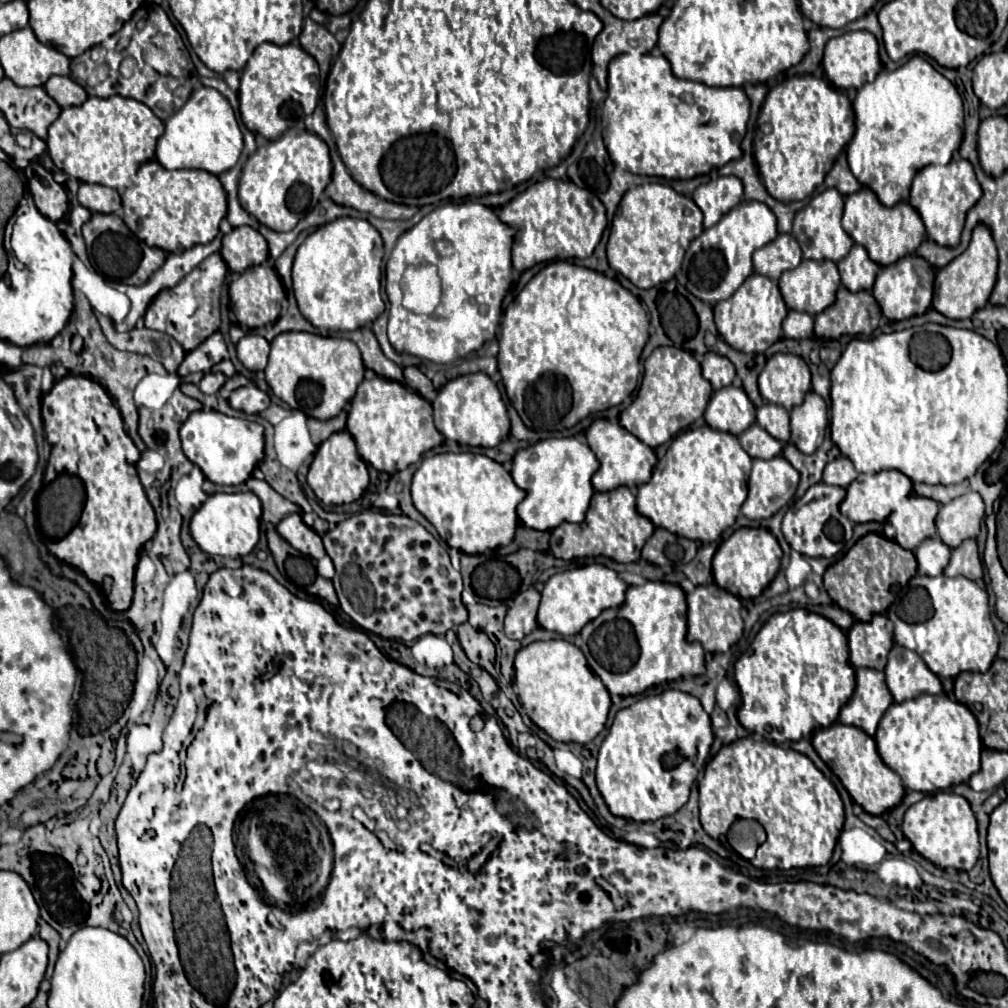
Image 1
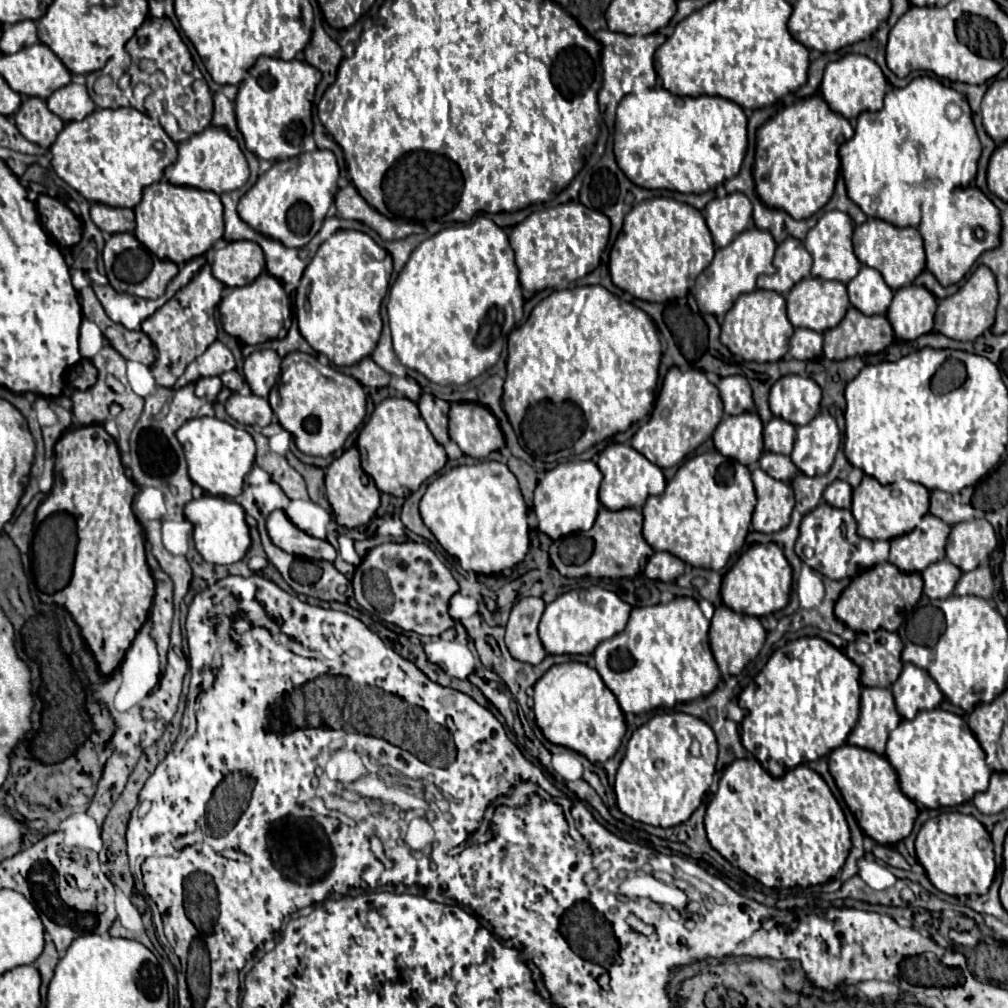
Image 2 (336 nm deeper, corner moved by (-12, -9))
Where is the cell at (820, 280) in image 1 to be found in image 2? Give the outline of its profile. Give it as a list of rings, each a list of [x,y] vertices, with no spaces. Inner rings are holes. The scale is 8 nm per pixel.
[[[804,278],[800,280],[790,294],[786,296],[786,308],[788,308],[788,320],[796,328],[810,328],[816,332],[824,332],[834,328],[846,314],[850,302],[846,294],[846,286],[842,282],[830,282],[822,278]]]

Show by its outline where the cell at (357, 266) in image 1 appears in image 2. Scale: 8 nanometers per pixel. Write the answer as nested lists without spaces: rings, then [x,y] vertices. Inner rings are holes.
[[[338,230],[336,234],[332,234],[306,266],[296,290],[296,320],[304,340],[316,352],[326,354],[328,360],[336,366],[354,366],[360,360],[368,358],[374,352],[382,332],[380,306],[389,291],[392,272],[393,261],[390,254],[382,250],[368,234],[356,230]]]

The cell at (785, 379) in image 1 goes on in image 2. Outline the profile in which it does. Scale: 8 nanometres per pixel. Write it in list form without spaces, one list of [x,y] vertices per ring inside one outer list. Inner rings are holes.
[[[782,376],[770,390],[770,410],[774,416],[794,424],[808,424],[820,408],[820,386],[804,376]]]

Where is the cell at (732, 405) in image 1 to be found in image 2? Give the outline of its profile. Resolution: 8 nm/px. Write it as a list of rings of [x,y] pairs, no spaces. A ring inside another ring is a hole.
[[[754,412],[724,416],[714,432],[714,446],[722,456],[734,458],[744,466],[758,462],[764,450],[760,416]]]

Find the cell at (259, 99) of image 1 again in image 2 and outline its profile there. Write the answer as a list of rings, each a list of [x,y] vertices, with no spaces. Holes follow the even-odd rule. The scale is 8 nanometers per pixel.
[[[260,56],[242,80],[234,100],[236,124],[244,136],[244,146],[260,160],[288,160],[302,152],[304,136],[312,134],[312,100],[320,72],[300,60],[280,60]]]

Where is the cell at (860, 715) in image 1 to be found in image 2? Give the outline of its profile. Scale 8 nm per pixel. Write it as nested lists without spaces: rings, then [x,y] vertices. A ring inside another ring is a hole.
[[[862,688],[860,718],[848,736],[848,744],[884,754],[888,734],[900,724],[892,692],[888,688]]]

